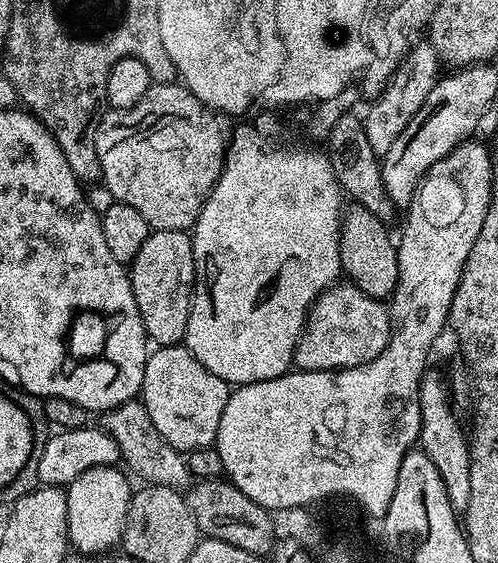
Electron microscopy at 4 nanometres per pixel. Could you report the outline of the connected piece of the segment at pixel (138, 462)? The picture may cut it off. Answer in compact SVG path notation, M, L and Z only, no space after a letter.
M140 401L124 403L113 411L104 412L103 419L105 419L103 420L105 432L111 437L115 437L115 441L119 445L124 466L134 476L137 474L142 479L140 481L142 484L178 489L190 486L191 476L186 456L182 452L176 451L161 436L159 429L155 429L144 403Z

